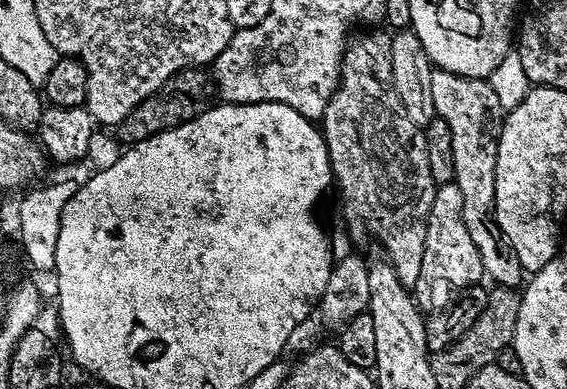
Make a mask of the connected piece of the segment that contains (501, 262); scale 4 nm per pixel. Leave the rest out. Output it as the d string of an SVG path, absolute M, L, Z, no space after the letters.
M441 70L432 72L432 99L437 117L448 122L452 134L452 157L455 163L453 183L460 186L464 197L464 226L480 250L482 271L494 279L495 285L518 288L523 283L524 273L516 250L504 238L494 220L494 195L496 194L496 154L498 134L502 131L504 109L496 98L489 79L477 80L460 74Z

